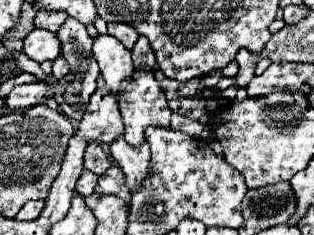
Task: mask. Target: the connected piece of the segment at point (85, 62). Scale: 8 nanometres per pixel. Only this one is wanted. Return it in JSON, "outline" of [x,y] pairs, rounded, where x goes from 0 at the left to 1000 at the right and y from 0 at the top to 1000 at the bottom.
{"outline":[[[204,89],[204,106],[185,123],[178,157],[197,183],[197,243],[217,260],[223,311],[204,319],[204,336],[178,345],[178,362],[172,362],[172,421],[178,421],[178,438],[191,447],[191,464],[197,464],[197,481],[210,498],[223,498],[236,515],[255,515],[268,472],[274,472],[287,404],[306,387],[306,336],[318,319],[312,268],[293,243],[293,157],[280,149],[274,115],[255,89]]]}

